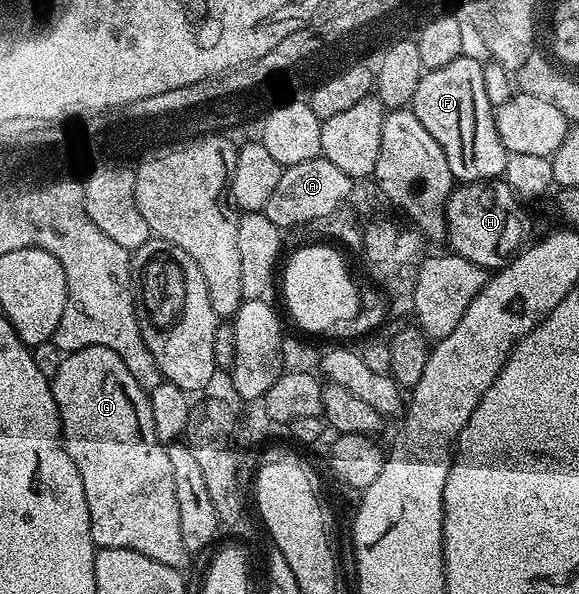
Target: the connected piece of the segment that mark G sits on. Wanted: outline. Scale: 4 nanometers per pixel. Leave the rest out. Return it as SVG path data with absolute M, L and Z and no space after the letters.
M86 347L82 351L74 351L59 358L60 366L56 374L51 374L50 384L52 398L56 409L60 413L60 427L64 449L74 459L74 467L78 467L78 475L82 479L82 491L86 491L86 507L90 511L90 535L97 549L129 549L138 551L138 555L147 555L149 559L158 559L158 563L166 563L166 567L174 567L181 571L187 570L190 555L186 551L186 543L182 543L182 530L178 523L178 495L174 495L174 471L170 468L170 455L165 442L158 439L154 431L154 415L150 415L148 393L126 371L126 363L114 352L106 347Z

